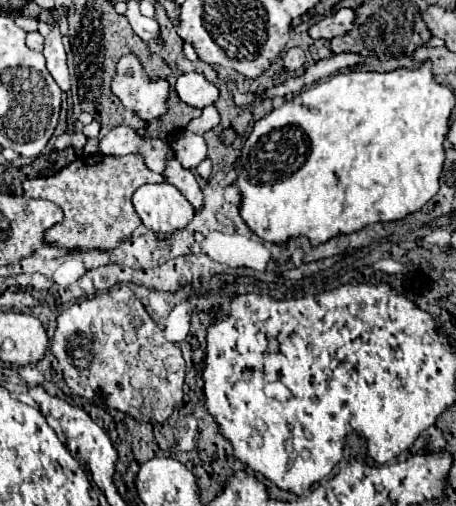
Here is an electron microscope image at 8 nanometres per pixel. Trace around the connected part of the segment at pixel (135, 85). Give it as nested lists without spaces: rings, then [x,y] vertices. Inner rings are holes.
[[[126,54],[118,60],[116,74],[112,78],[112,94],[122,102],[122,106],[126,110],[136,112],[146,122],[154,122],[162,114],[160,114],[160,108],[150,106],[150,86],[152,84],[148,84],[140,76],[136,76],[136,78],[126,76],[128,74],[128,64],[140,64],[140,60],[136,60],[130,54]]]

